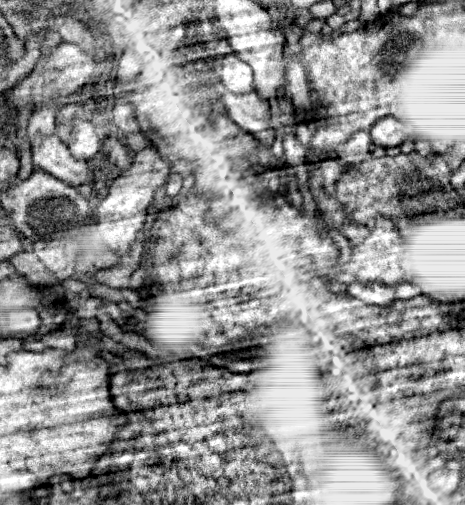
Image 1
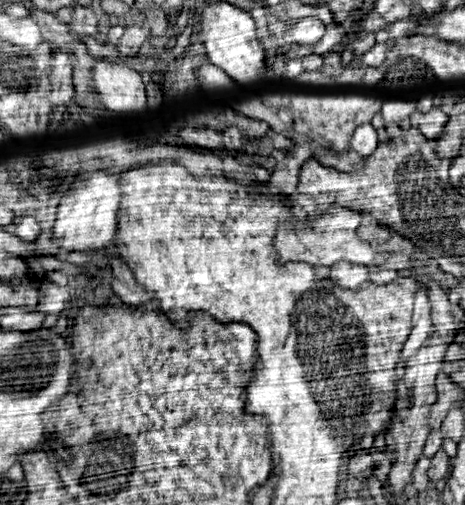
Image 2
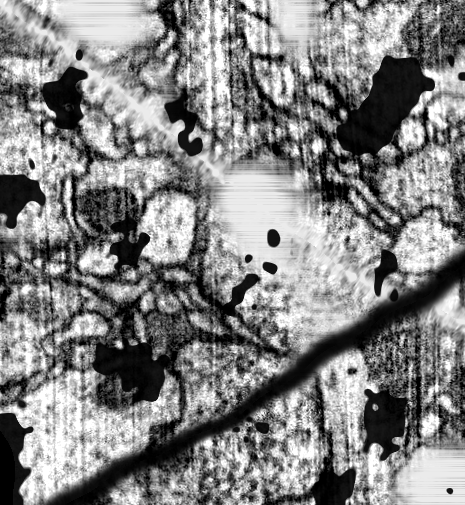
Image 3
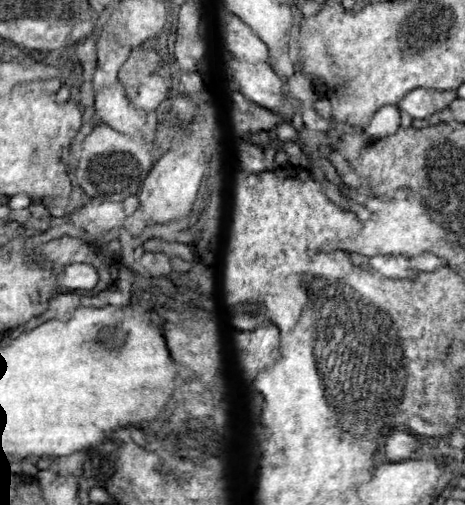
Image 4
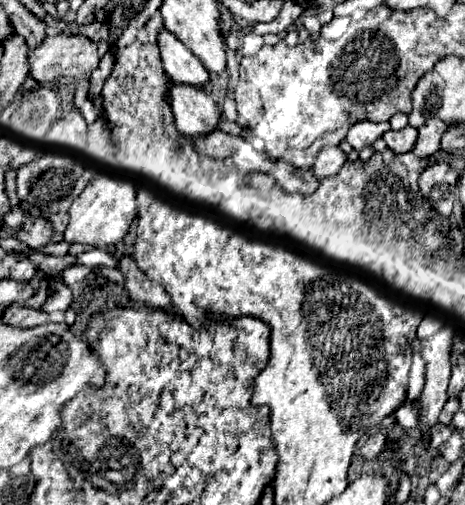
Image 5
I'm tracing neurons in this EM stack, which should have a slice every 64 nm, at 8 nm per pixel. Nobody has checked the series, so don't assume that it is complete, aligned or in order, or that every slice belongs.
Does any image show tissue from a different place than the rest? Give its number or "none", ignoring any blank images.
none

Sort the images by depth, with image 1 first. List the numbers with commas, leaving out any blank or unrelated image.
1, 4, 3, 5, 2

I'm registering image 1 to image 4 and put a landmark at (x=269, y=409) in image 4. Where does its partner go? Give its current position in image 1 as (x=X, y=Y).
(x=276, y=449)

